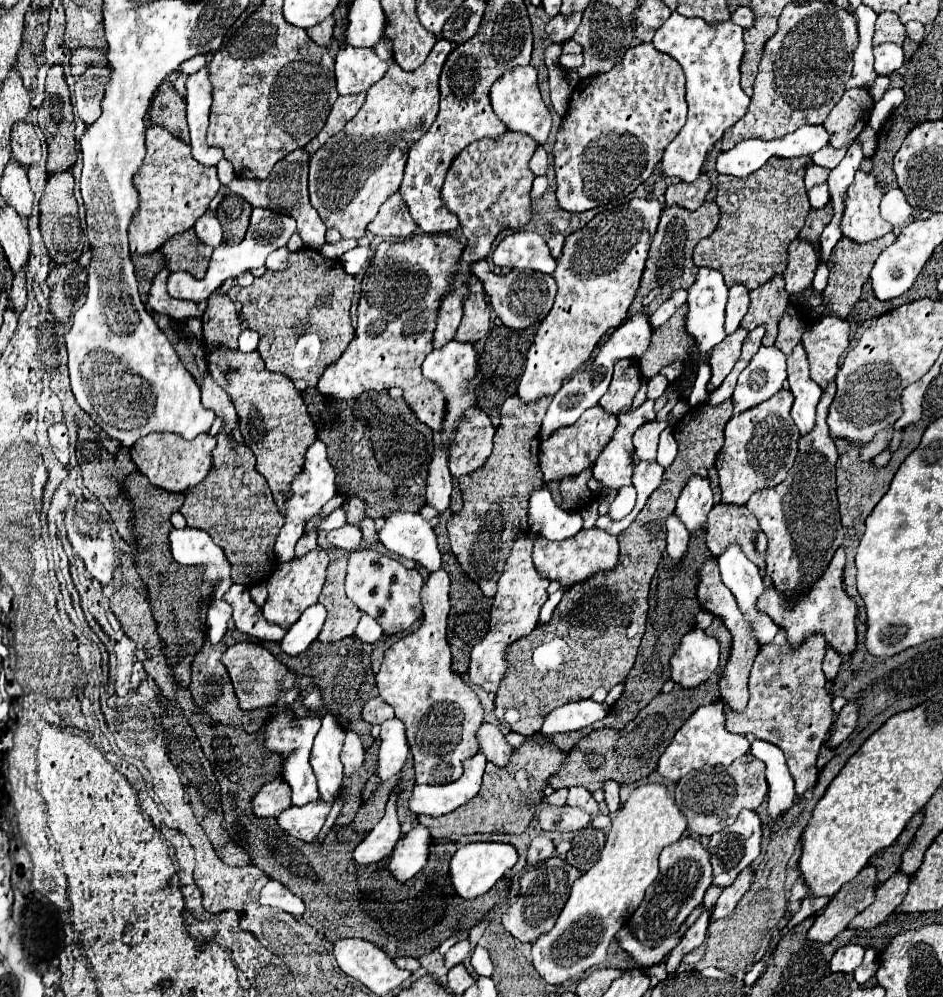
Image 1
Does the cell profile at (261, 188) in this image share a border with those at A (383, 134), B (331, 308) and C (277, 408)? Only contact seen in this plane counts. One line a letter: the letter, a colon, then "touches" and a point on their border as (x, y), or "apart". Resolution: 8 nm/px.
A: touches (309, 195)
B: touches (312, 248)
C: apart

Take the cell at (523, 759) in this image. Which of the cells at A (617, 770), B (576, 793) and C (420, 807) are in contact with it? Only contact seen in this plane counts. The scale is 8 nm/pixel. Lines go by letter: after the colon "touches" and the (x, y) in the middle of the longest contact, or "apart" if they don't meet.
A: touches (559, 769)
B: apart
C: touches (463, 804)

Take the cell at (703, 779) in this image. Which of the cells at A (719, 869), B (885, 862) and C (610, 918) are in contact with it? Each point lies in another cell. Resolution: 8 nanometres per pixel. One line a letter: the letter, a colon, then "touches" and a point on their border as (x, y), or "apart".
A: touches (733, 822)
B: apart
C: touches (680, 811)

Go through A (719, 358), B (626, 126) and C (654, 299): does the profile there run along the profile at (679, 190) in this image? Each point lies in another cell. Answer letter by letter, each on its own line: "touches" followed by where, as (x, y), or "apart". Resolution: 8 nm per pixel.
A: apart
B: apart
C: touches (684, 206)

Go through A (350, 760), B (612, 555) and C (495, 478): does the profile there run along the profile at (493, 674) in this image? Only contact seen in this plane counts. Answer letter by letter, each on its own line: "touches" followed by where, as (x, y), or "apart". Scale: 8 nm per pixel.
A: apart
B: touches (534, 563)
C: touches (506, 561)

